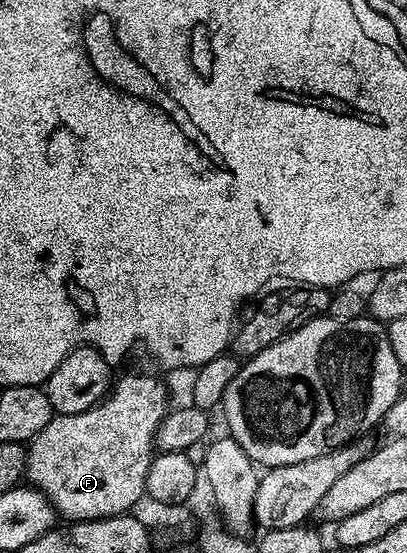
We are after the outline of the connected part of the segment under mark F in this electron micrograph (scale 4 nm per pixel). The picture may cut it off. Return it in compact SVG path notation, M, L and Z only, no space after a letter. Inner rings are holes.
M123 376L114 381L109 395L81 414L52 415L49 426L30 441L25 480L46 498L60 517L71 522L104 520L132 511L139 499L144 499L151 457L156 451L155 435L167 417L167 388L155 376Z

